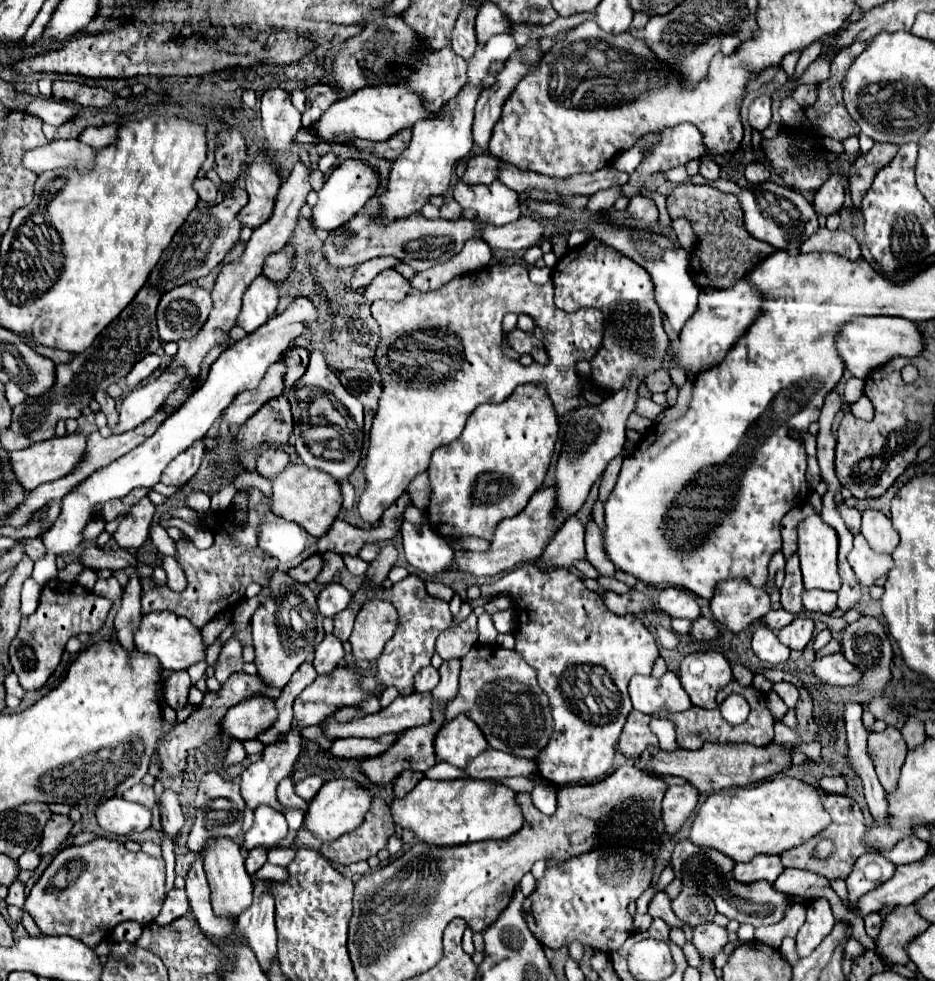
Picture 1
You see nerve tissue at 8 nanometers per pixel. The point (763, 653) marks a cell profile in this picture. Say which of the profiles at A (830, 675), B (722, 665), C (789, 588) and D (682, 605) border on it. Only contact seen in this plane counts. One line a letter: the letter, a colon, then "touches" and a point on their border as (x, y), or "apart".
A: apart
B: apart
C: apart
D: apart

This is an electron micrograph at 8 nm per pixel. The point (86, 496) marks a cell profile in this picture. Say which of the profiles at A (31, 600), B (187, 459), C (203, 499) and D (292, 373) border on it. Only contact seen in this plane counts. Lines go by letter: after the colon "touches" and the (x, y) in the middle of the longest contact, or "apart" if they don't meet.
A: touches (36, 582)
B: touches (175, 457)
C: apart
D: touches (286, 351)

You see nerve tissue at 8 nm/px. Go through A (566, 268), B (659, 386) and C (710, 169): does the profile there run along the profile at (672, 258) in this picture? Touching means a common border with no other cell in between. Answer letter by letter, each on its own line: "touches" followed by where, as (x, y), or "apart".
A: touches (635, 263)
B: apart
C: apart

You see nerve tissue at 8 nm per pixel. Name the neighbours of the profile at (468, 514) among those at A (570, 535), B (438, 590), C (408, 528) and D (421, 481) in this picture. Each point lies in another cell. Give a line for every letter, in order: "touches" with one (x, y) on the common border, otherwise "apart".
A: apart
B: apart
C: touches (437, 532)
D: touches (430, 491)

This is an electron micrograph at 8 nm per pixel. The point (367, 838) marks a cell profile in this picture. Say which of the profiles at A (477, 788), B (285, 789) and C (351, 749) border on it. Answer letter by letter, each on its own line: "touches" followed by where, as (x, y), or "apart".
A: touches (390, 815)
B: apart
C: apart

